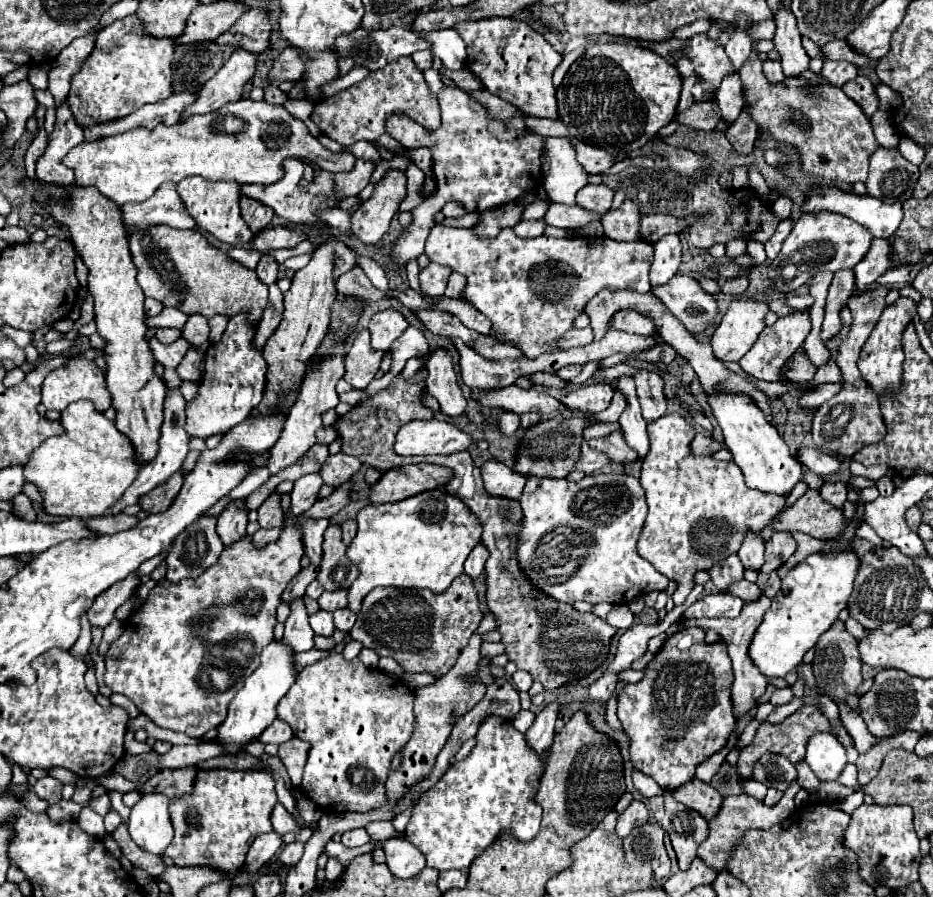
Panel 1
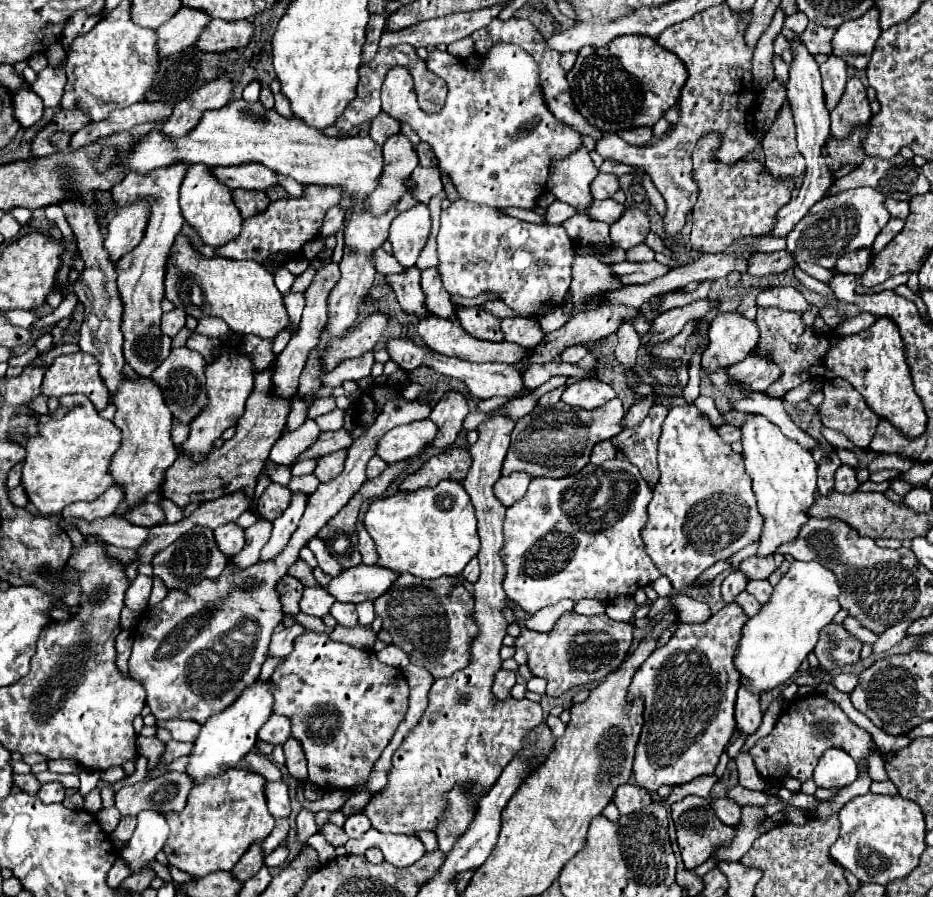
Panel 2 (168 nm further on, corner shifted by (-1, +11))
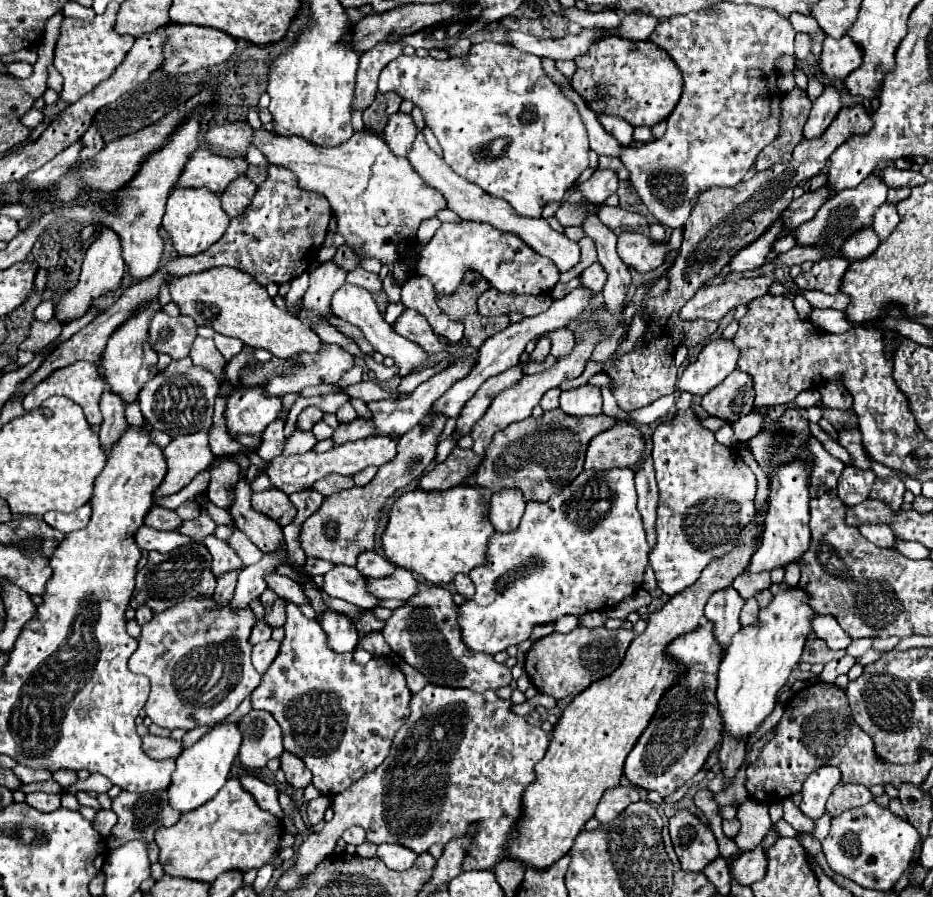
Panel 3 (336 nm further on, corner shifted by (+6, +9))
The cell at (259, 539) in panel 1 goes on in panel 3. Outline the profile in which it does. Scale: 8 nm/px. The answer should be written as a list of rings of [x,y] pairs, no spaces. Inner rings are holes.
[[[240,570],[232,572],[232,574],[224,574],[218,578],[218,584],[216,584],[216,592],[212,598],[216,598],[216,604],[218,606],[226,606],[230,600],[232,600],[232,590],[236,586],[236,576],[238,576]]]

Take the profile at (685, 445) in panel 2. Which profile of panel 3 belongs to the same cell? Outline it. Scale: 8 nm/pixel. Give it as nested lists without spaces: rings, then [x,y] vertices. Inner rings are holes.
[[[690,410],[660,424],[652,442],[660,506],[656,520],[658,544],[650,552],[650,564],[656,572],[658,588],[674,596],[692,586],[710,560],[736,546],[740,530],[756,514],[756,476],[744,464],[740,452],[718,444],[714,434],[702,428]]]

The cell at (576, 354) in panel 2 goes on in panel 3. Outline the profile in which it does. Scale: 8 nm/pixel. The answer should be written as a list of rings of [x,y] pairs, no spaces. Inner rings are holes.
[[[558,328],[558,330],[552,330],[546,334],[552,342],[552,348],[550,348],[550,354],[552,356],[564,356],[564,354],[570,354],[570,350],[574,348],[574,334],[568,330],[568,328]]]

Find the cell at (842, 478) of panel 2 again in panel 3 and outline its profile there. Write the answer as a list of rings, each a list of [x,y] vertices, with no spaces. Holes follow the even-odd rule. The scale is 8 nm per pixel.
[[[846,466],[838,480],[838,496],[844,504],[856,506],[868,498],[868,490],[876,480],[872,470],[860,470],[854,466]]]

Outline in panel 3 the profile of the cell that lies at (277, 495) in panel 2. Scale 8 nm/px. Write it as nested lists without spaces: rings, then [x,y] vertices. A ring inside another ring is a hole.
[[[274,488],[266,490],[266,492],[252,494],[252,508],[266,514],[274,522],[278,522],[282,528],[288,526],[296,516],[296,508],[290,502],[290,498],[286,494],[280,494]]]

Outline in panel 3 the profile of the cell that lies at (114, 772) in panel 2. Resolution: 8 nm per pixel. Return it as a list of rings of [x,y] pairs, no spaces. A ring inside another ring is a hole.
[[[90,774],[86,780],[78,780],[76,784],[72,784],[72,786],[68,786],[68,788],[64,788],[64,792],[68,792],[68,794],[78,794],[78,792],[108,792],[112,788],[112,782],[108,780],[108,778],[104,778],[104,776],[100,776],[100,774]]]

